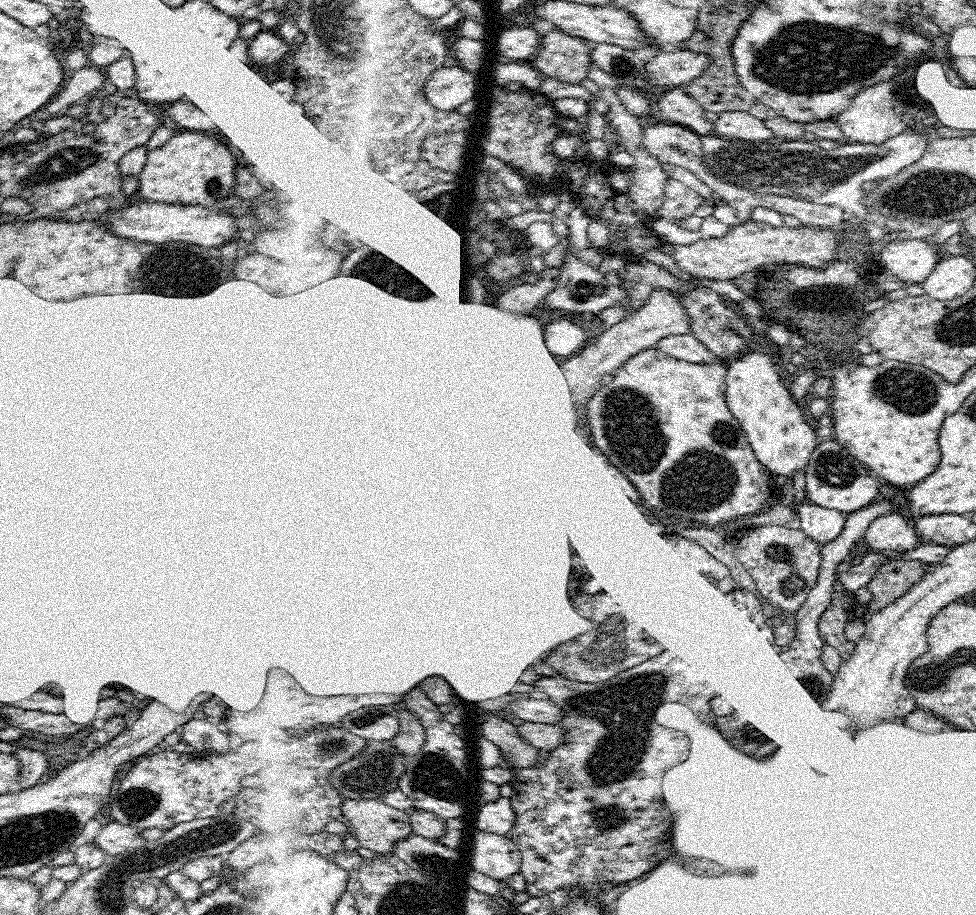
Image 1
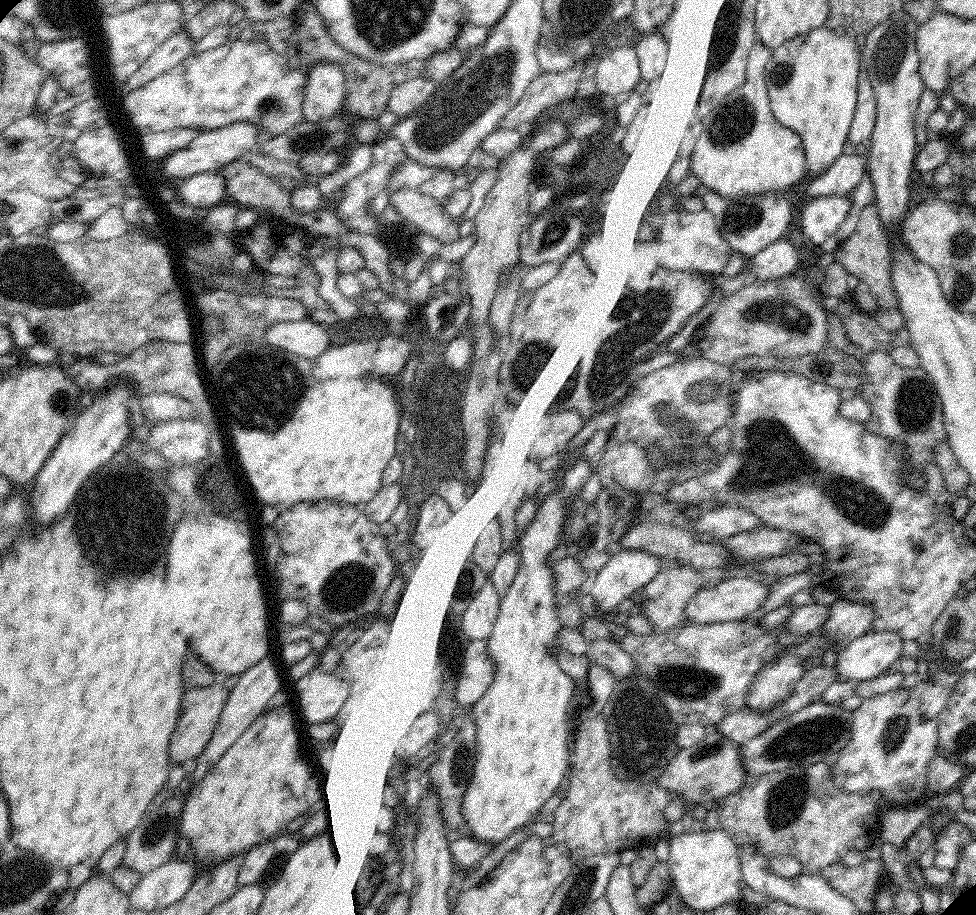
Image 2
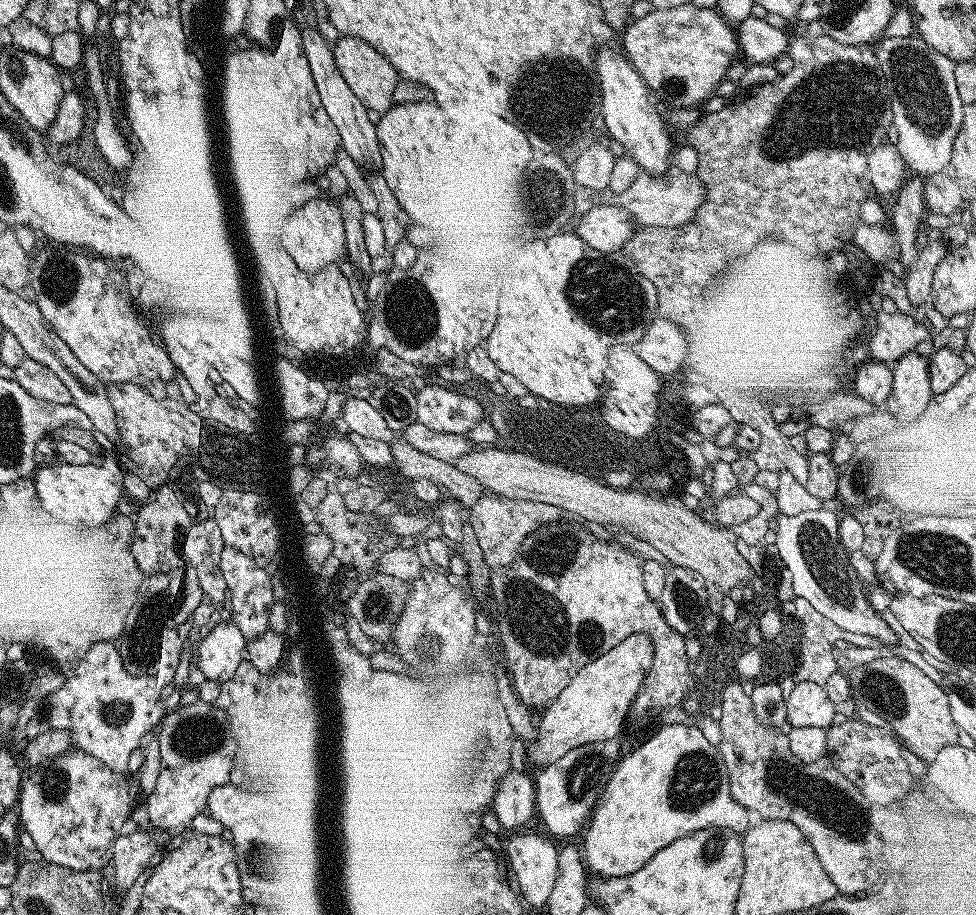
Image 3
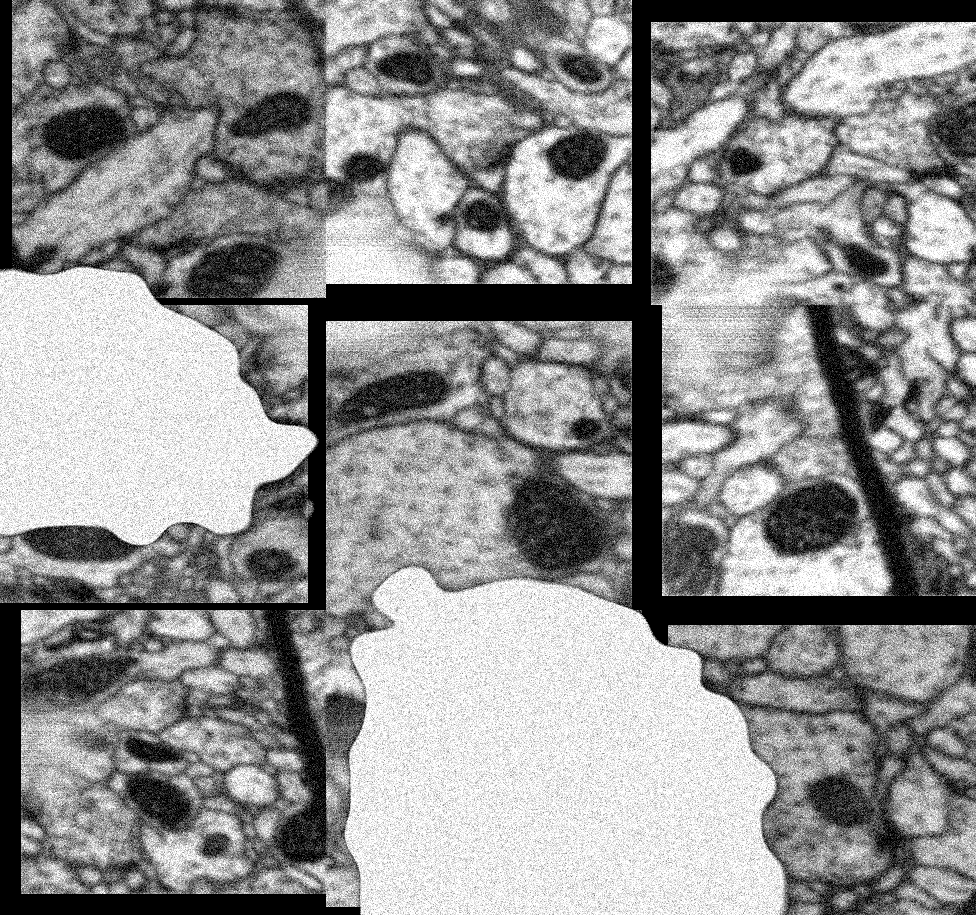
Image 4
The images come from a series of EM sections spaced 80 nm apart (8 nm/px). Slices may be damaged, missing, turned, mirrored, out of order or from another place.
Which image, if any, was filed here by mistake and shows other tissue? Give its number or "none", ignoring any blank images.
none

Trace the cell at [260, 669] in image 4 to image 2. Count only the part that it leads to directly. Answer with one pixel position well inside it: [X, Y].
[767, 542]

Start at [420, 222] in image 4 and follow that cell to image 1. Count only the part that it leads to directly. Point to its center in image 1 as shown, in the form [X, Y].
[781, 441]

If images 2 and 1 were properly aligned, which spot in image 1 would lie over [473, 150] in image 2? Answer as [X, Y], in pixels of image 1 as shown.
[736, 202]

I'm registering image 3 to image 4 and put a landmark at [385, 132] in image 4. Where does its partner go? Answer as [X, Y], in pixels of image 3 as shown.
[626, 632]

